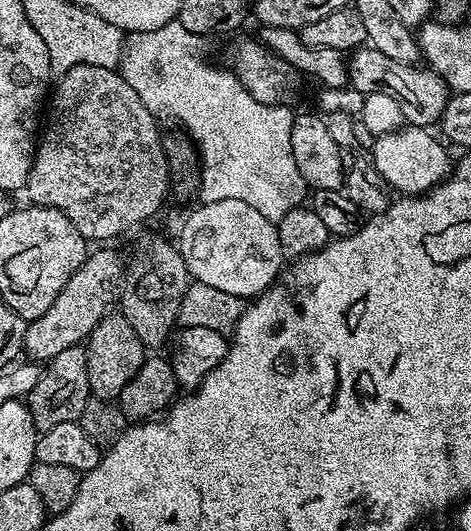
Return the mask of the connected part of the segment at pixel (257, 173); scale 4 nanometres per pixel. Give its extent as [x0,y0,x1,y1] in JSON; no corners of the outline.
[121,21,307,224]

